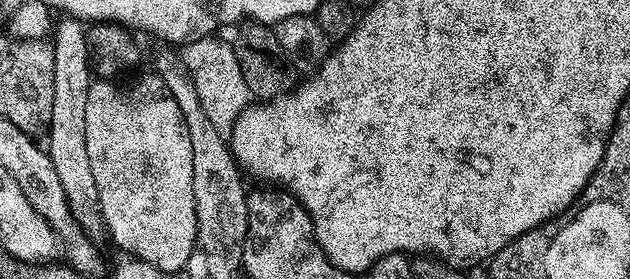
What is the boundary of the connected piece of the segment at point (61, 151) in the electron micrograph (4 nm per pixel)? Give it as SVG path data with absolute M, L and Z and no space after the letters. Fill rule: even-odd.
M69 17L59 18L59 23L52 27L52 46L54 49L54 88L52 89L52 113L45 136L44 150L52 161L52 169L56 169L56 177L60 177L60 185L64 189L64 197L70 206L72 217L81 225L83 231L91 237L103 234L104 224L102 212L98 210L98 194L96 193L96 177L92 177L92 164L88 162L88 141L84 141L84 109L88 102L88 89L92 82L92 64L90 62L90 46L86 40L87 28L83 20Z

